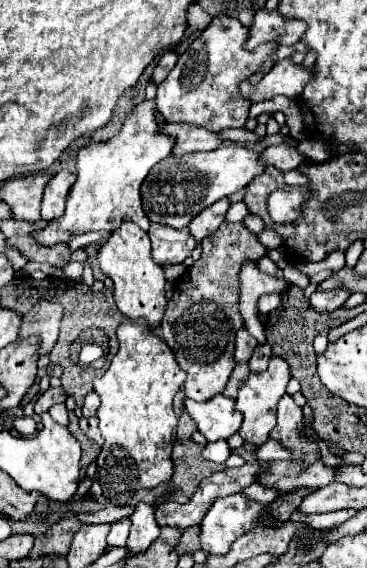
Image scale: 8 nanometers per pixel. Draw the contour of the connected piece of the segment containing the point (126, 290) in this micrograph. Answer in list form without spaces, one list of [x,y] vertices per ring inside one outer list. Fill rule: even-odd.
[[[121,223],[117,231],[109,233],[109,239],[99,247],[97,261],[101,271],[113,281],[115,303],[119,311],[131,319],[143,317],[151,327],[161,323],[167,299],[165,299],[165,277],[163,269],[151,259],[151,241],[147,233],[135,223]]]

